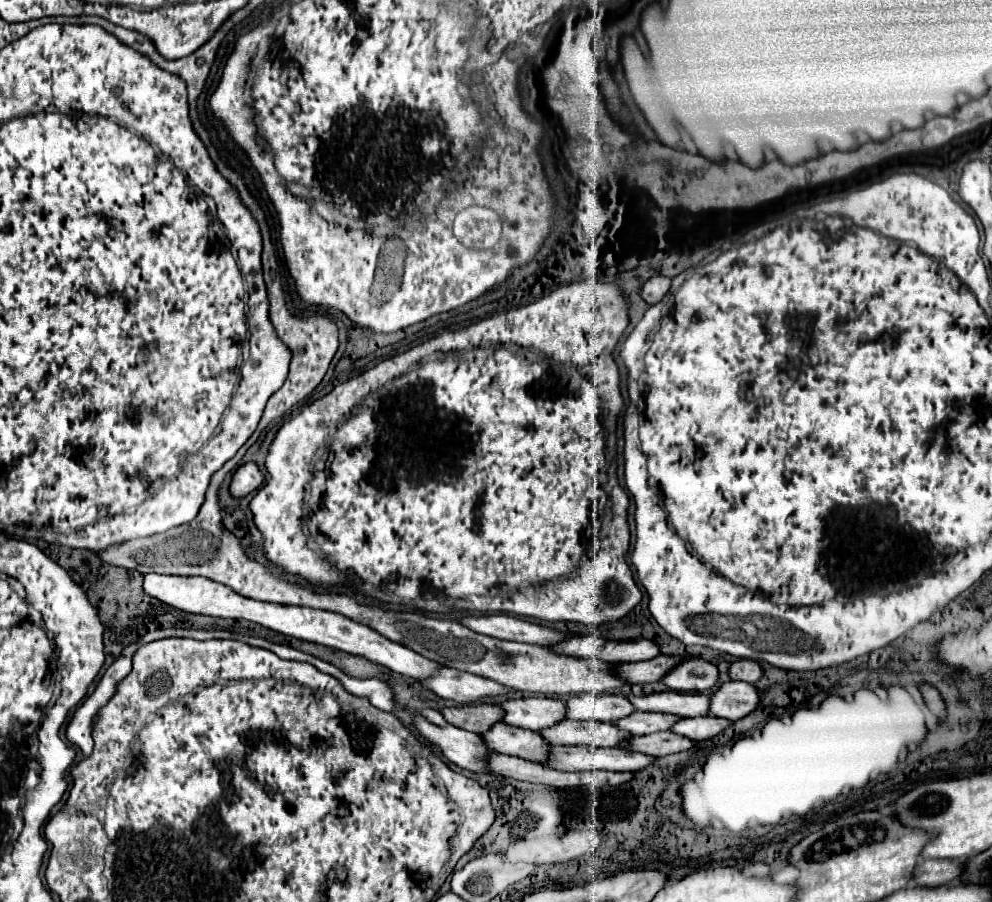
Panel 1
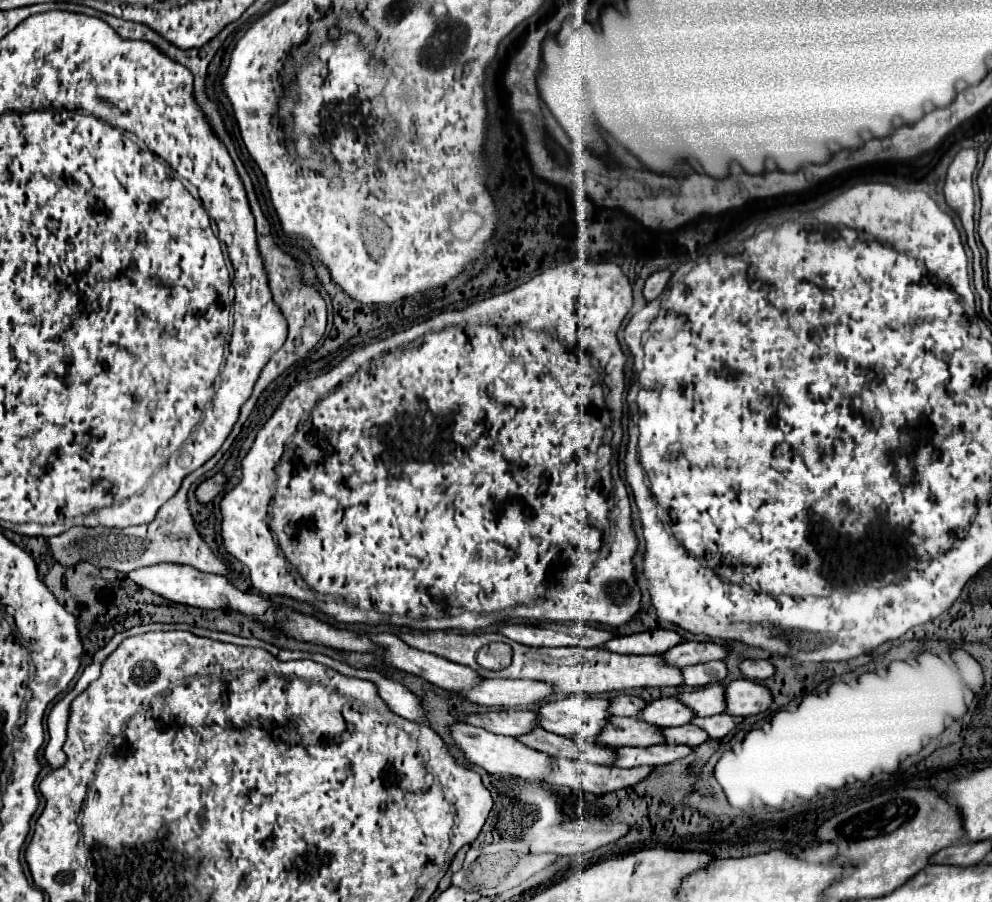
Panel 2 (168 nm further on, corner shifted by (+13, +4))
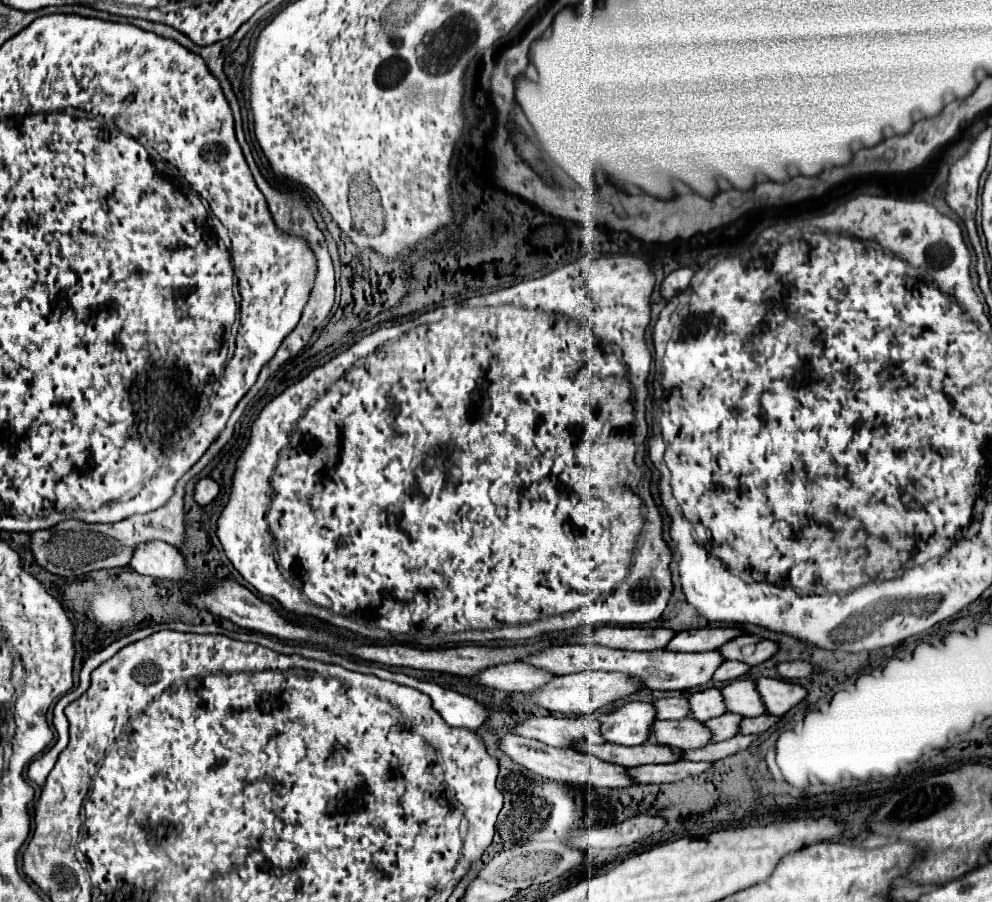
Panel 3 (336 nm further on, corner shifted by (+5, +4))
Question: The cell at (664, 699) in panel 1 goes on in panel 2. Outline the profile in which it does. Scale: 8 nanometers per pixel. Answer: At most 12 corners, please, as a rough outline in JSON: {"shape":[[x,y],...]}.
{"shape":[[724,684],[676,694],[698,716],[724,712]]}

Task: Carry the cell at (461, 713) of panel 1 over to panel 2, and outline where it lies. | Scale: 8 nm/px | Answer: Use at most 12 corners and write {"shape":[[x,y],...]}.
{"shape":[[500,710],[468,716],[466,724],[502,736],[538,728],[530,710]]}

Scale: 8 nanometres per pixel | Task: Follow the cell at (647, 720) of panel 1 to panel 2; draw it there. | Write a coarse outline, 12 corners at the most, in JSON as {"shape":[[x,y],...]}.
{"shape":[[676,698],[648,702],[640,720],[660,728],[684,726],[696,718]]}

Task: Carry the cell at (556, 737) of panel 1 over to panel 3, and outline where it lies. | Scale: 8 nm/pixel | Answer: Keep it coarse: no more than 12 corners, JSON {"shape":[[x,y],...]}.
{"shape":[[692,718],[654,720],[652,744],[702,748],[704,724]]}

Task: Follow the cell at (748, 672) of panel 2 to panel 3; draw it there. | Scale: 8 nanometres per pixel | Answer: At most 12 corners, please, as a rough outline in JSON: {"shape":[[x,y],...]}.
{"shape":[[810,662],[778,664],[780,678],[804,678],[814,672]]}

